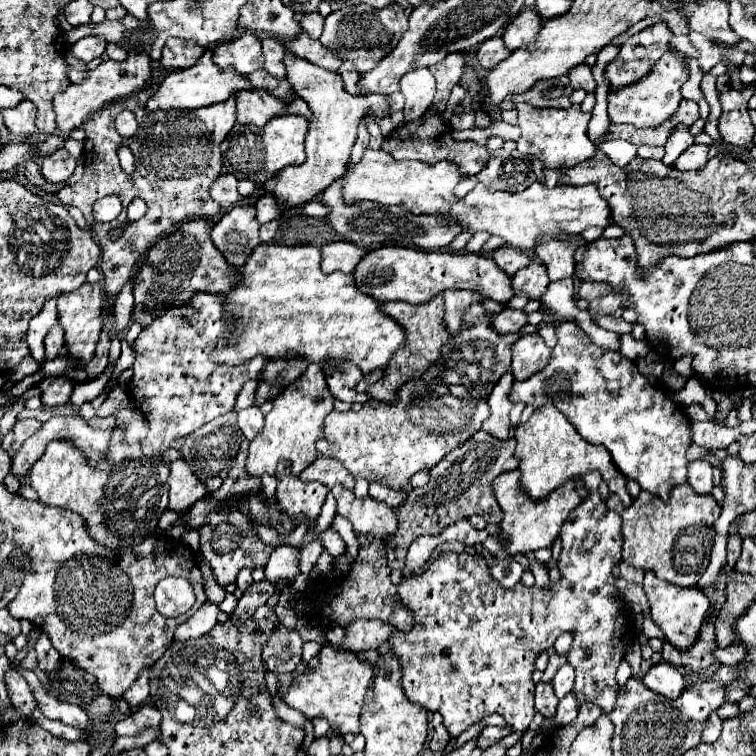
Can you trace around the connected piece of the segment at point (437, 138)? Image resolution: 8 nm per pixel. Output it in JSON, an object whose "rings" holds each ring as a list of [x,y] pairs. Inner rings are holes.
{"rings":[[[433,108],[431,112],[427,112],[421,120],[411,122],[411,124],[403,124],[399,128],[395,128],[389,138],[383,142],[383,148],[387,152],[391,152],[391,156],[395,156],[397,160],[423,160],[429,164],[435,164],[439,160],[447,160],[459,166],[461,172],[465,174],[479,174],[485,166],[485,162],[489,160],[489,150],[485,146],[479,146],[475,142],[455,142],[449,134],[451,127],[443,125],[441,120],[437,120],[433,116]]]}

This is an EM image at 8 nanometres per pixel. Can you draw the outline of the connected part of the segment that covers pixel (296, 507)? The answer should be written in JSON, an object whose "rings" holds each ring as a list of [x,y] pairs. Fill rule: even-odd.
{"rings":[[[281,460],[275,470],[277,478],[277,504],[287,514],[307,514],[307,518],[317,520],[325,496],[329,494],[327,486],[321,482],[303,482],[291,474],[289,462]]]}

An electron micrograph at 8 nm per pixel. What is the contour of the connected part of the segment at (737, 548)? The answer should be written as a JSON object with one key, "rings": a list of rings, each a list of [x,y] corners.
{"rings":[[[729,536],[729,542],[727,542],[727,562],[729,562],[729,566],[733,566],[737,562],[739,554],[741,554],[741,538]]]}

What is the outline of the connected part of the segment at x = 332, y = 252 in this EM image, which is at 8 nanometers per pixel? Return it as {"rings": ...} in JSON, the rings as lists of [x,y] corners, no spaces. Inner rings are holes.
{"rings":[[[331,242],[321,248],[323,260],[321,270],[323,272],[345,272],[351,274],[357,268],[357,262],[367,254],[367,250],[361,250],[357,244],[351,242]]]}

